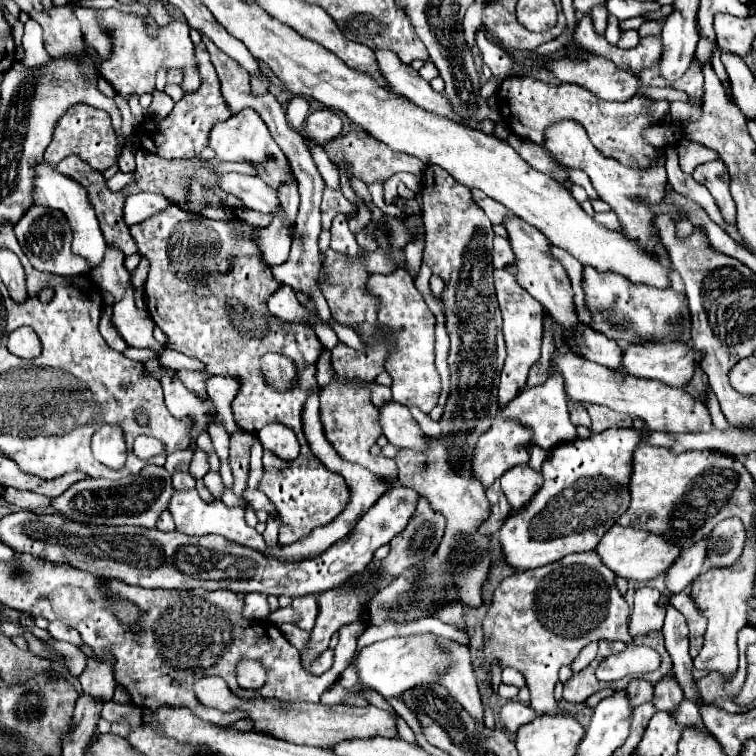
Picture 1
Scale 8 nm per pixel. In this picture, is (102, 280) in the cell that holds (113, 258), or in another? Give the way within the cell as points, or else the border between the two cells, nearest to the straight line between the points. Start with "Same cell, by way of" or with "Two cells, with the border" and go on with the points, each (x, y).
Same cell, by way of (109, 270)

